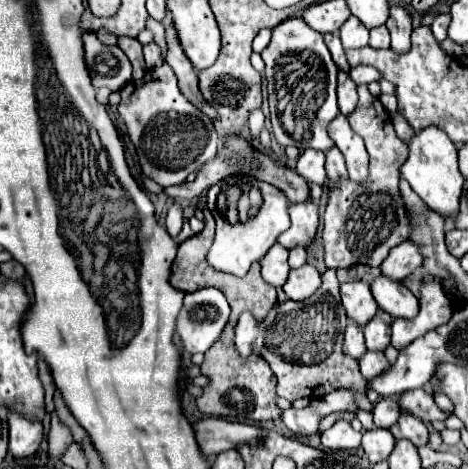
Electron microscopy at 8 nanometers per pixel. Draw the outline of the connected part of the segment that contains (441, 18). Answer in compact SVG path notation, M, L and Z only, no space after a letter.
M440 13L440 15L436 15L434 17L434 21L432 21L432 33L434 33L434 37L438 39L438 41L442 41L442 39L446 39L446 29L448 29L448 23L450 23L450 15L448 13Z

